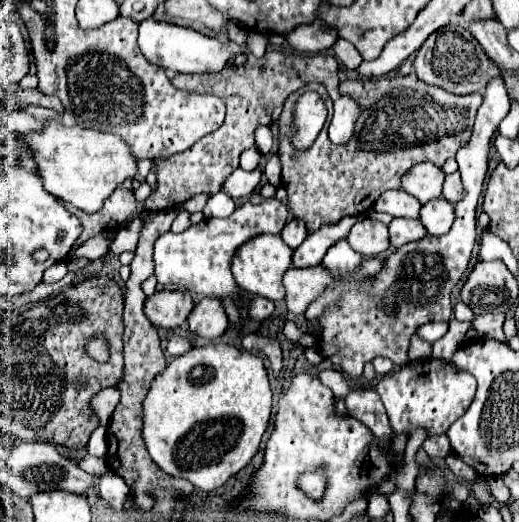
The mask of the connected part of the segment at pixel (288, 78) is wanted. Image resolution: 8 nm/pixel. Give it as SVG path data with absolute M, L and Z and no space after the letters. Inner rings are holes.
M268 50L262 58L254 58L252 54L248 56L248 62L244 66L238 66L238 70L224 68L220 76L182 76L176 74L172 78L174 88L186 90L186 92L206 92L212 96L220 96L222 102L226 104L226 120L222 128L216 132L200 138L194 146L184 150L182 154L174 154L166 160L156 160L156 188L152 194L138 206L138 200L132 190L126 190L118 186L114 194L104 202L104 206L94 212L86 214L72 204L64 202L70 214L78 216L84 232L80 234L76 248L86 242L88 238L96 236L102 232L102 228L120 228L126 220L130 220L134 214L144 214L144 212L160 212L168 208L176 208L184 204L188 198L196 194L216 194L224 188L226 178L240 166L238 156L242 150L250 148L254 144L254 128L258 124L272 124L278 120L282 106L290 94L294 94L298 88L302 88L308 82L320 82L326 86L330 98L334 102L334 114L331 120L328 135L333 144L348 144L354 136L354 124L360 118L360 106L352 96L340 96L338 62L330 54L314 54L314 56L296 56L296 54L284 54L280 50ZM288 64L288 68L286 68Z

